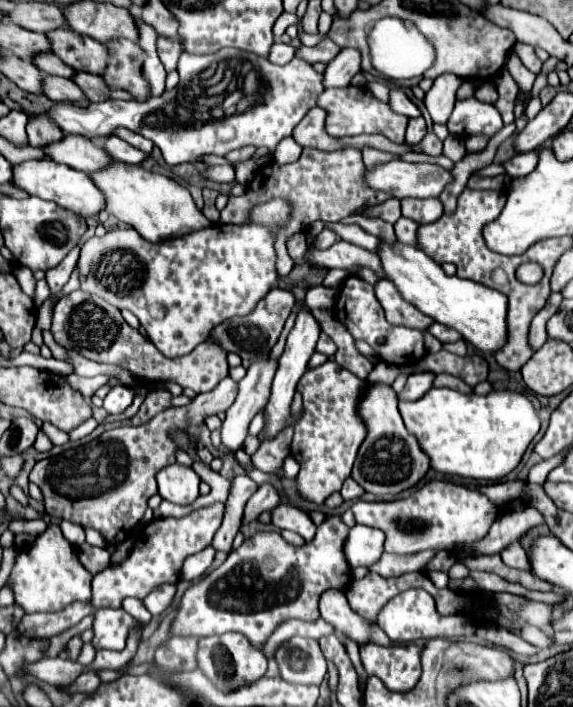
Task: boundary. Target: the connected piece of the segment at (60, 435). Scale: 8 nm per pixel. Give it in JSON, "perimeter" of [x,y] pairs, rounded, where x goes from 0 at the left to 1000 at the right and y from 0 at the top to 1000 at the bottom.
{"perimeter":[[[84,595],[73,598],[73,610],[80,612],[80,618],[84,618],[94,629],[112,629],[112,627],[119,624],[119,612],[115,612],[115,610],[105,610],[101,604],[94,604],[94,601],[84,598]]]}

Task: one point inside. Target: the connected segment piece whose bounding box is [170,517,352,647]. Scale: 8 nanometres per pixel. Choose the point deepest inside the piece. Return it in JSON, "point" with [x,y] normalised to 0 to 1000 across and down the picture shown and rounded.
{"point":[462,822]}

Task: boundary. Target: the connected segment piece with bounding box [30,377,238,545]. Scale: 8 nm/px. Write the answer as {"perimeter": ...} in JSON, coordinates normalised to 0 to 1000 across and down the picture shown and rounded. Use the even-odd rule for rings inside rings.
{"perimeter":[[[394,533],[377,545],[377,550],[342,559],[321,576],[297,576],[276,584],[255,601],[199,604],[150,629],[66,652],[52,669],[52,680],[70,689],[80,726],[143,745],[164,745],[192,771],[213,768],[244,740],[258,706],[276,697],[272,669],[307,652],[304,638],[311,632],[297,621],[297,610],[321,610],[328,601],[356,598],[360,587],[394,581],[408,570],[412,556],[415,542]]]}

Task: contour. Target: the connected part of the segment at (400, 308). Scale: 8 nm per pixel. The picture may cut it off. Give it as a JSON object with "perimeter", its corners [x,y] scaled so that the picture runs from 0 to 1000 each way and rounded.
{"perimeter":[[[663,395],[653,403],[656,423],[670,434],[677,454],[688,457],[688,460],[705,460],[705,463],[733,465],[733,468],[750,463],[757,457],[757,451],[733,443],[723,431],[712,431],[712,426],[705,426],[681,400],[684,397],[677,397],[677,395]]]}

